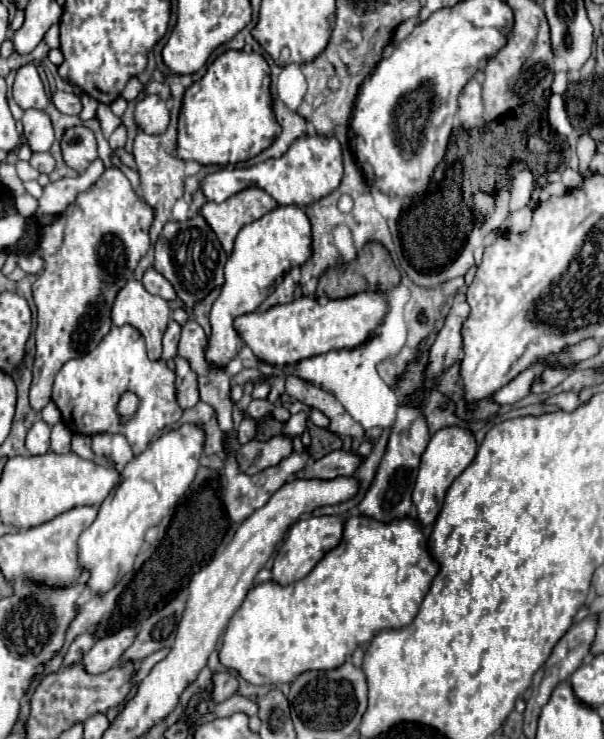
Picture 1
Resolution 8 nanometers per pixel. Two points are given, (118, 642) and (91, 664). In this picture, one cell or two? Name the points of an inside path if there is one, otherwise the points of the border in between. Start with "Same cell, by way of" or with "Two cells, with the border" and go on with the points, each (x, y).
Same cell, by way of (103, 661)

